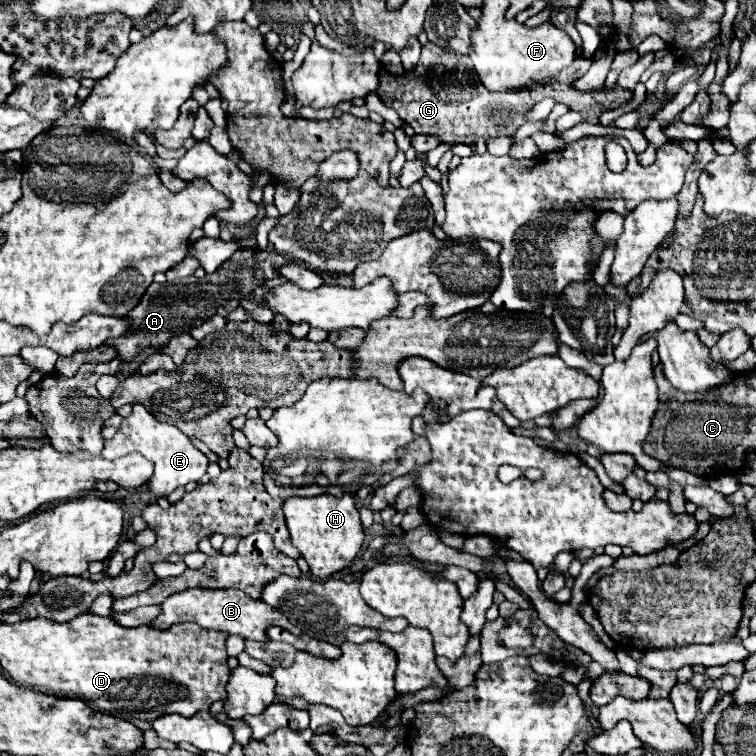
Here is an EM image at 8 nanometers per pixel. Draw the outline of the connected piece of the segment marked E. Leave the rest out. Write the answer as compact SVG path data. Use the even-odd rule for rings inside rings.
M132 404L132 412L130 416L126 416L122 420L122 426L118 428L116 436L112 440L108 440L104 444L102 456L104 458L116 458L116 456L126 456L130 452L140 452L142 456L146 456L148 460L154 462L154 476L148 482L150 492L158 494L158 496L168 496L172 490L176 490L178 486L186 486L188 482L198 482L208 468L208 458L192 444L192 440L178 430L172 424L160 422L156 420L142 404Z

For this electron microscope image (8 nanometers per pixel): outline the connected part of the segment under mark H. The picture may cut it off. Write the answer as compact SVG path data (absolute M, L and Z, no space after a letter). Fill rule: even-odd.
M330 494L314 498L288 498L282 508L292 544L306 558L312 576L330 578L334 572L340 572L352 564L364 544L364 528L356 502L350 494L344 494L342 498Z

